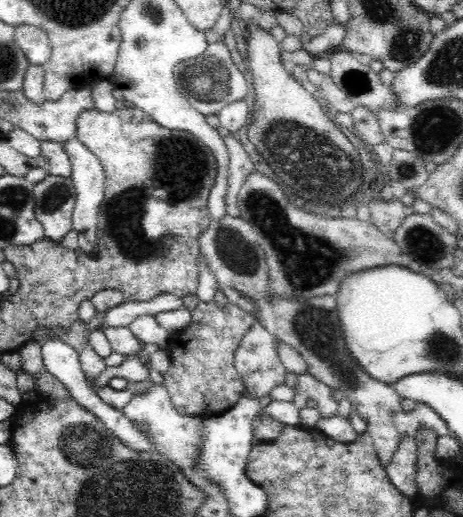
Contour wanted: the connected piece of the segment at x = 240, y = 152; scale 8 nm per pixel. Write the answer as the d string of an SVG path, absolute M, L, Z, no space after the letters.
M235 134L225 136L224 143L229 151L229 188L225 196L225 205L228 215L238 217L240 212L237 206L237 195L243 186L243 182L251 174L251 170L256 170L256 168L242 143L235 139Z

